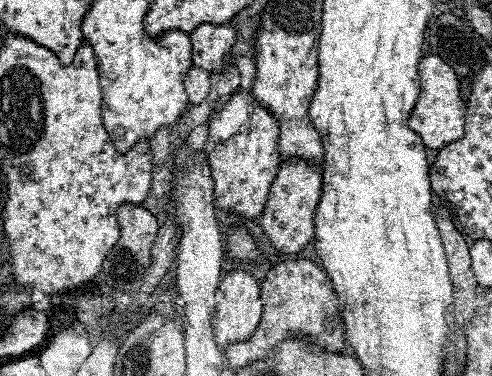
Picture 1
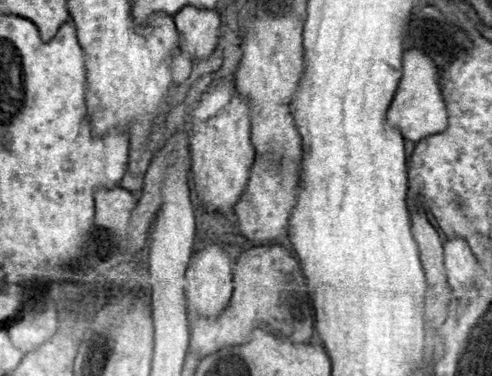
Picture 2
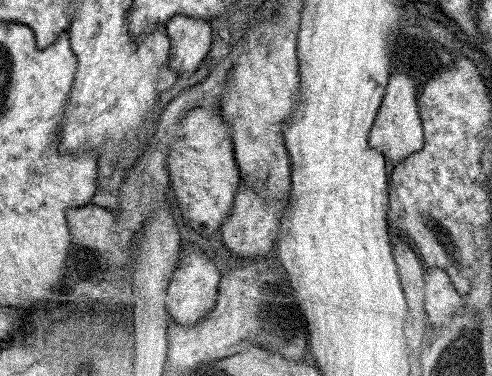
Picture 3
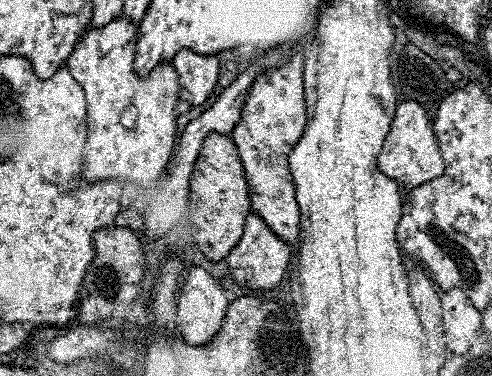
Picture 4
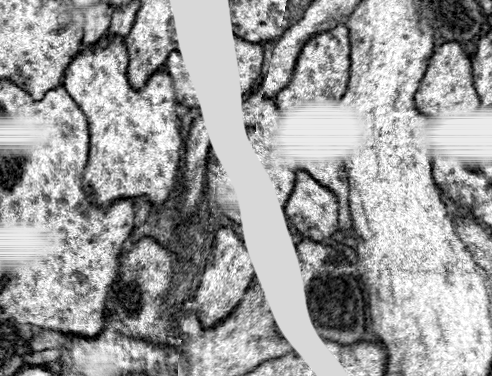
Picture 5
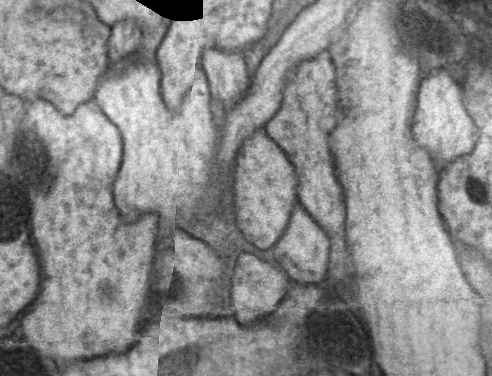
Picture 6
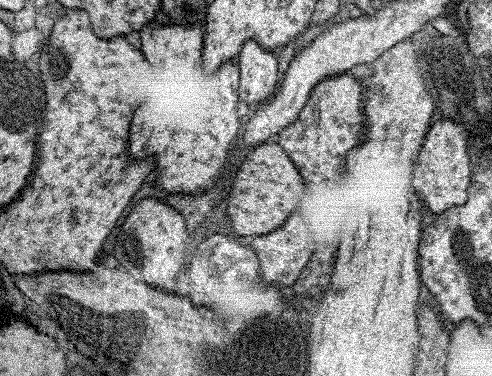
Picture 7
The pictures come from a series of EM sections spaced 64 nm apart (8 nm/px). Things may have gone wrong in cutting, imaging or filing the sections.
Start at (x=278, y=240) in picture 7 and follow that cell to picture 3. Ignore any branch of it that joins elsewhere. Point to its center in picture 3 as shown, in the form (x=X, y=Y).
(x=252, y=228)

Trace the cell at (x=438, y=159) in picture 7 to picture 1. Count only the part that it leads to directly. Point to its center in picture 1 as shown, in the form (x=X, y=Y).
(x=439, y=118)

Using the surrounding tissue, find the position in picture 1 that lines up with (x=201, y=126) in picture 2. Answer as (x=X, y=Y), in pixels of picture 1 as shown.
(x=223, y=145)

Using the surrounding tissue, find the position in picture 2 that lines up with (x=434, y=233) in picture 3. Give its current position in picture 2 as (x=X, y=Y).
(x=453, y=205)

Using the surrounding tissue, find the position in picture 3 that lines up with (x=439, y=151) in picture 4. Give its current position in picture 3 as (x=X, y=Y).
(x=420, y=126)

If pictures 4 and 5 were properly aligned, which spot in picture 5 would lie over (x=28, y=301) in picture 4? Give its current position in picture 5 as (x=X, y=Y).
(x=56, y=309)

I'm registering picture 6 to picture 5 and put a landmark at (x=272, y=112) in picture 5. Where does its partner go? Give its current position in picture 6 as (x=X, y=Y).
(x=264, y=139)

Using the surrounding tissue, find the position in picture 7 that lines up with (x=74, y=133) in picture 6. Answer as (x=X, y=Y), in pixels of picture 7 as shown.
(x=103, y=53)

